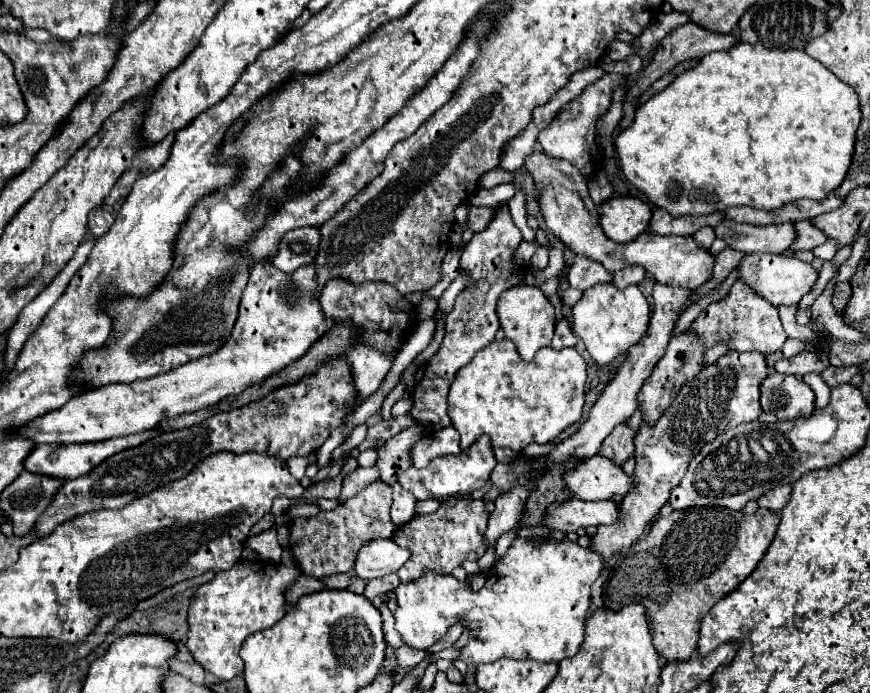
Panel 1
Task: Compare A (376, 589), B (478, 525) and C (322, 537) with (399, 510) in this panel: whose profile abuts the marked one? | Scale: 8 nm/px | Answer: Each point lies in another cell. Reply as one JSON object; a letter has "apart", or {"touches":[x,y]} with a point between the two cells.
{"A":"apart","B":{"touches":[408,521]},"C":{"touches":[390,507]}}

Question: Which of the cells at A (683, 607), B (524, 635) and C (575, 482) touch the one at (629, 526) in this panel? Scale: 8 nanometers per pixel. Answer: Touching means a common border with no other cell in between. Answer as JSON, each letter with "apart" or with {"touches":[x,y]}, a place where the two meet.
{"A":{"touches":[640,537]},"B":{"touches":[598,552]},"C":{"touches":[633,488]}}

